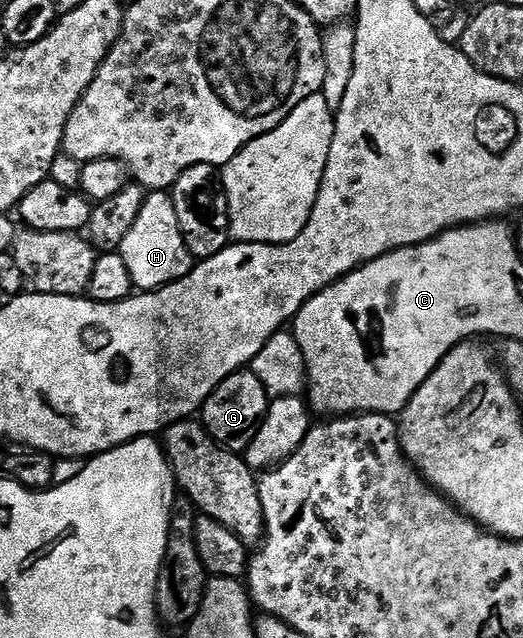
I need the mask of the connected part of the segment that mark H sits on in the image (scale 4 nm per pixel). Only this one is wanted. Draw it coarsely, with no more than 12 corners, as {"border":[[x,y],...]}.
{"border":[[150,191],[120,252],[135,290],[184,279],[174,198]]}

